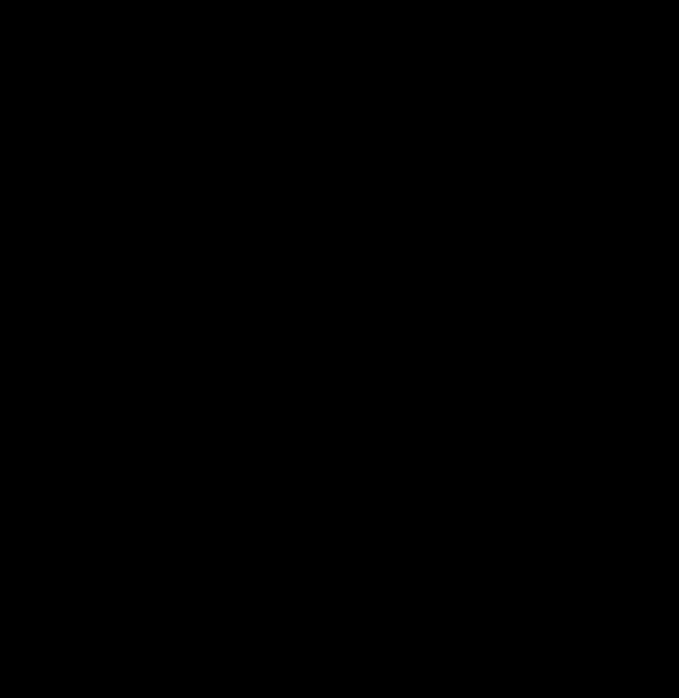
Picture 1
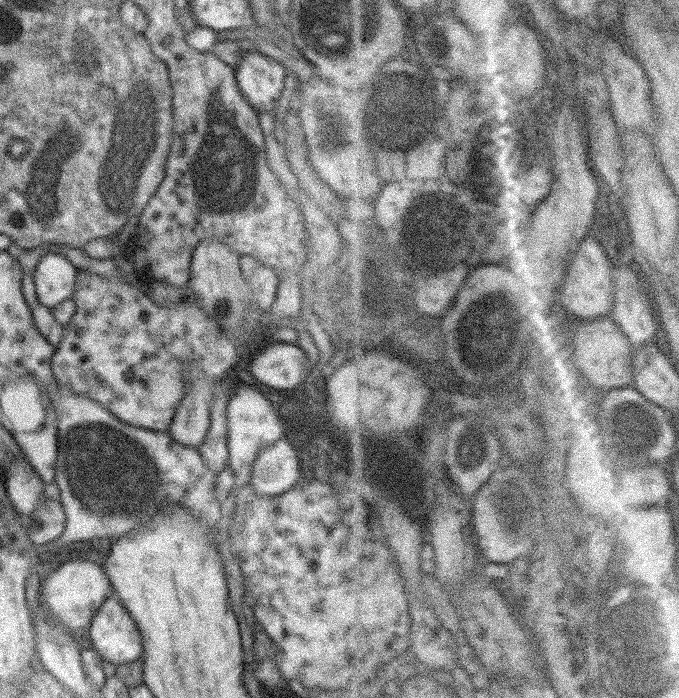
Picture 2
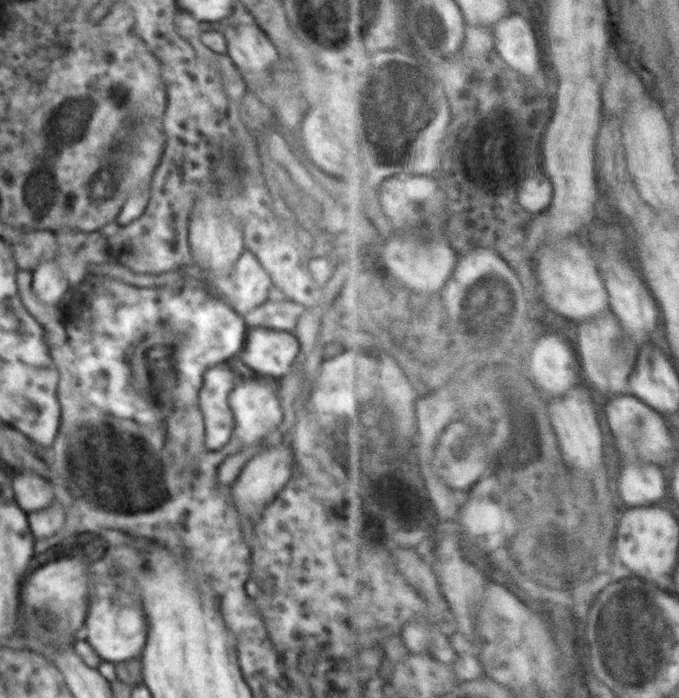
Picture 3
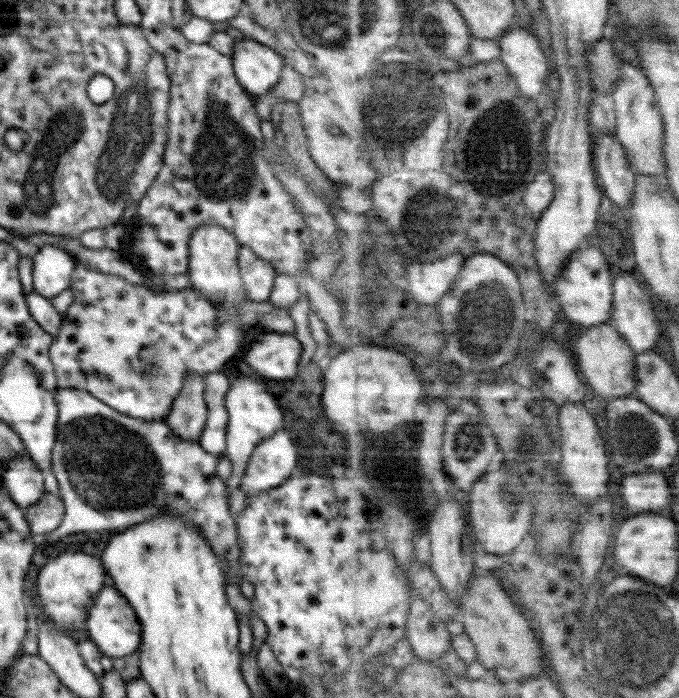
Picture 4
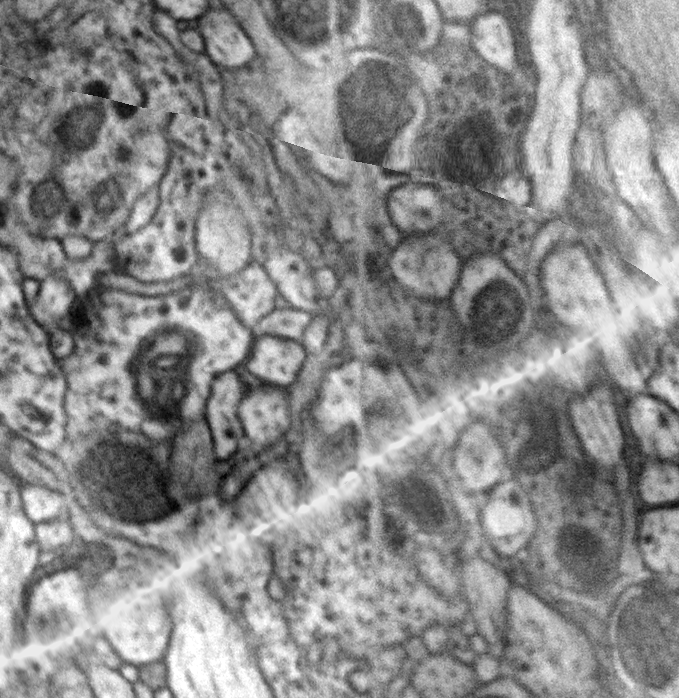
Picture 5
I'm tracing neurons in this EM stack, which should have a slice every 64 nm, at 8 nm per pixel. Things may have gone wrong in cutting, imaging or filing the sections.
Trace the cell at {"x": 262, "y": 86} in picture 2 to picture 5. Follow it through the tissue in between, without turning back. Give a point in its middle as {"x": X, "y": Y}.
{"x": 226, "y": 42}

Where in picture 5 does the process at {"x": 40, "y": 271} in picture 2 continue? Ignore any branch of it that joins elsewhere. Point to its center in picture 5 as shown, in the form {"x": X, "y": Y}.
{"x": 56, "y": 297}

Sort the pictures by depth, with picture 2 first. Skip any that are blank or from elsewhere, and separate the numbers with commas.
2, 4, 3, 5

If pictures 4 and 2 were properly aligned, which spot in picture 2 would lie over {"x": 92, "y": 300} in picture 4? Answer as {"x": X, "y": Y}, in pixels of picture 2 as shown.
{"x": 95, "y": 309}

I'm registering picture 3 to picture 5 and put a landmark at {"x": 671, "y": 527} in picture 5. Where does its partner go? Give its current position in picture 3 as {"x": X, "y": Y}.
{"x": 649, "y": 525}

